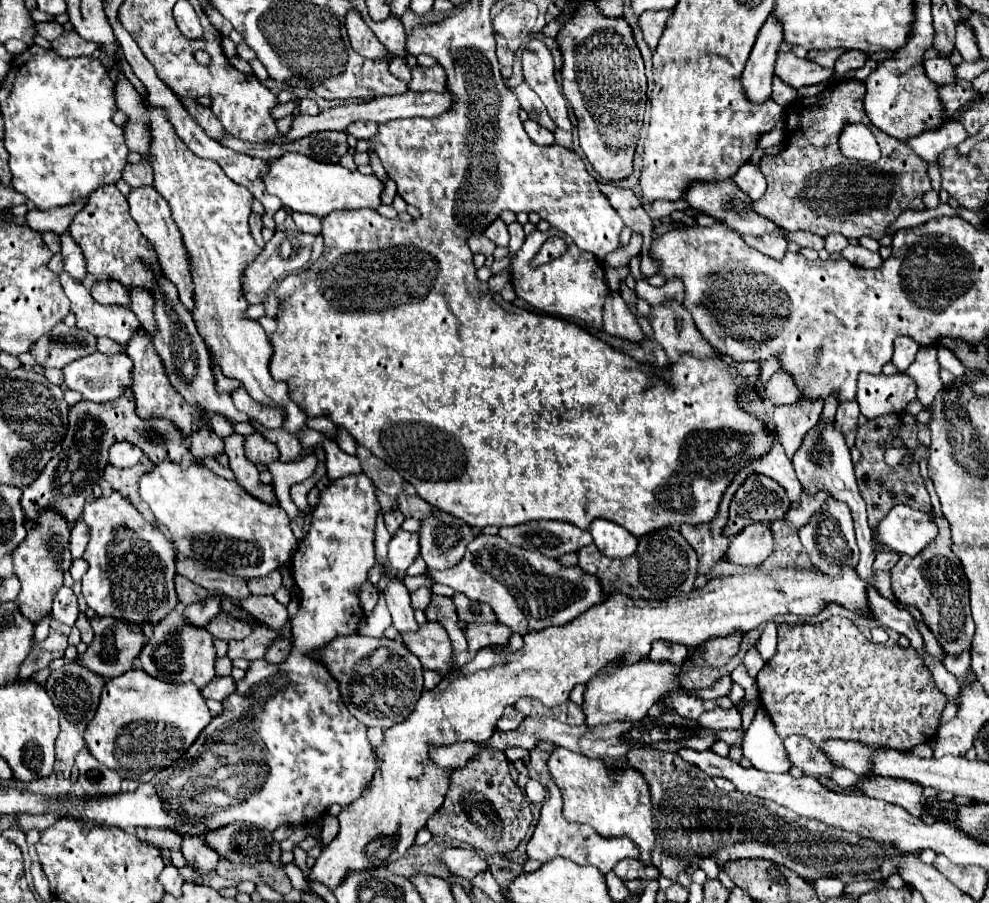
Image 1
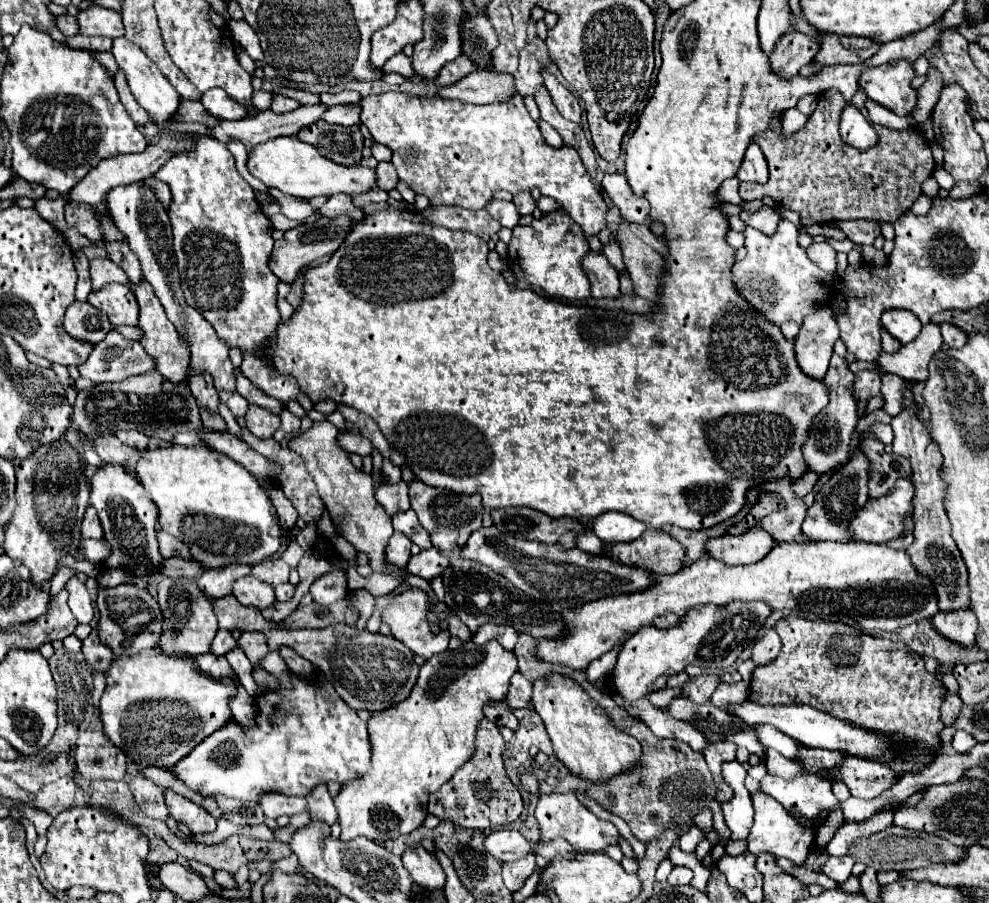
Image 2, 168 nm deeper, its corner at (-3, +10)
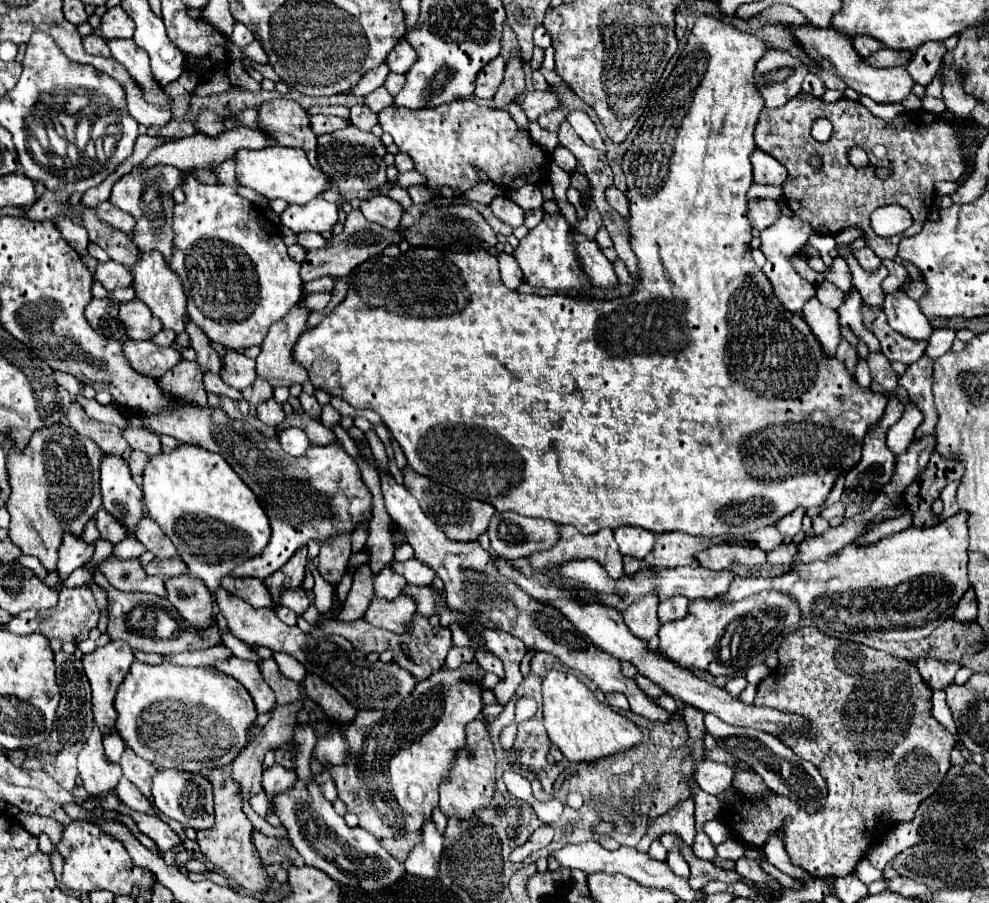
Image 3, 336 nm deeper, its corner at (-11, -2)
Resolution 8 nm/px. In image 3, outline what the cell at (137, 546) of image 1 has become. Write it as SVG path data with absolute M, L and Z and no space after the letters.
M105 456L101 464L101 494L105 510L135 536L137 524L147 512L143 510L143 492L133 482L125 460Z

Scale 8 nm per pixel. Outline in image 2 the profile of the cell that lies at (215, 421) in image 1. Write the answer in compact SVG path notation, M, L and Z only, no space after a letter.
M221 392L219 398L231 408L231 412L233 412L235 418L245 416L249 404L247 404L247 400L243 400L243 396L237 396L237 392Z

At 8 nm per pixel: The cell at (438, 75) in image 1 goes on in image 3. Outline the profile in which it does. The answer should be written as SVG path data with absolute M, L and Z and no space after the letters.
M497 56L487 66L481 68L481 72L477 74L475 90L473 90L473 96L475 98L485 98L485 100L493 98L497 86L503 80L503 64L505 64L505 58L503 56Z

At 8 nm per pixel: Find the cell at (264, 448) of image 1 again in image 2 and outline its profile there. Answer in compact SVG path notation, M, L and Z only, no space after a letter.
M249 406L245 414L245 424L247 428L261 438L269 438L275 434L275 430L281 426L281 418L275 416L273 412L267 412L267 408L255 408Z

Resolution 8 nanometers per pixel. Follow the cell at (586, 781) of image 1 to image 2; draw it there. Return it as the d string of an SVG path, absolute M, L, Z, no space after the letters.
M549 674L543 678L537 678L533 682L533 708L537 710L537 714L543 718L543 724L549 732L549 738L553 742L553 750L555 756L575 774L581 776L585 780L609 780L617 774L623 774L627 770L633 770L639 762L641 762L641 744L637 738L633 738L627 732L621 732L613 720L607 716L607 712L595 704L591 700L591 696L569 676L561 676L561 674Z

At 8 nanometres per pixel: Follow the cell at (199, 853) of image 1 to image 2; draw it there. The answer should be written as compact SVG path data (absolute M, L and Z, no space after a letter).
M165 788L165 806L167 806L169 814L177 822L183 822L193 834L213 832L217 826L217 820L207 810L203 810L201 806L197 806L195 802L185 798L183 794L177 794L171 788Z

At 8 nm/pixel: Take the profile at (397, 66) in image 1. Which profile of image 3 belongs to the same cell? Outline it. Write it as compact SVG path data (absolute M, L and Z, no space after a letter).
M391 72L391 74L387 76L387 80L385 80L385 88L387 88L389 94L393 94L393 96L403 88L403 84L405 84L405 74L395 74L395 72Z

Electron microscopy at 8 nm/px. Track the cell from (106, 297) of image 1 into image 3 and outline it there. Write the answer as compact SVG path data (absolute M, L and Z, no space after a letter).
M113 260L109 262L99 262L97 270L95 270L95 278L107 288L107 290L115 290L115 288L129 288L133 284L133 276L127 268L123 268L123 264L115 264Z

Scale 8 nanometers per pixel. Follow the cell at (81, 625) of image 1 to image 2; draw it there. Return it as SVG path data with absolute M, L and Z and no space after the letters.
M95 630L83 640L81 652L83 652L83 656L85 656L85 662L87 662L87 668L89 668L91 674L108 671L114 659L111 648L107 648L107 646L99 640L99 636L97 636Z

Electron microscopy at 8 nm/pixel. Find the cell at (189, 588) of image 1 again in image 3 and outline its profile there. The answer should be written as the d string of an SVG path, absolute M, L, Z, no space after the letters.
M153 560L145 572L149 576L161 576L163 580L169 580L173 576L181 576L187 574L187 564L183 564L183 560Z

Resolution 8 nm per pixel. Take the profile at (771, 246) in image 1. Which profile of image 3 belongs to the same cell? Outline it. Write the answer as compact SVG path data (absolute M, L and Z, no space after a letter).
M749 200L749 220L753 228L763 230L779 220L781 210L775 200Z

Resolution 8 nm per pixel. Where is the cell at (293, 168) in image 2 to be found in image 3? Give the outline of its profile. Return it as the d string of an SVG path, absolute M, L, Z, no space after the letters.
M271 144L263 150L241 150L241 152L237 152L235 162L237 162L239 184L267 196L269 200L283 198L289 204L303 206L307 202L319 198L331 186L331 178L323 170L311 166L305 152L297 150L297 148Z

